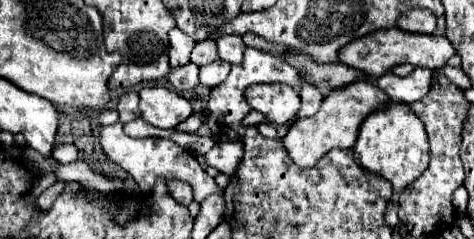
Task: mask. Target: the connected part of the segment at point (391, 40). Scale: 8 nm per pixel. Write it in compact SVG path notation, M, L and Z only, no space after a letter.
M388 28L372 32L370 36L362 36L360 40L352 40L346 44L346 48L338 50L338 60L350 68L362 70L372 76L384 76L398 64L412 64L418 68L444 68L446 60L454 56L454 46L446 40L446 36L422 36L422 34L410 34L402 32L400 28Z

